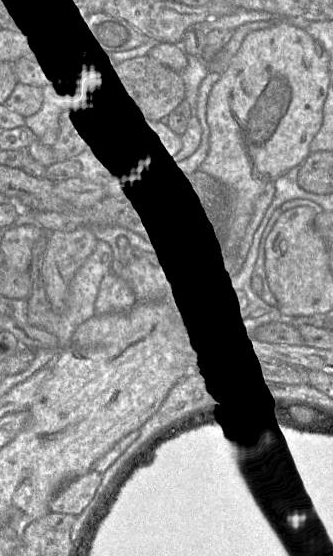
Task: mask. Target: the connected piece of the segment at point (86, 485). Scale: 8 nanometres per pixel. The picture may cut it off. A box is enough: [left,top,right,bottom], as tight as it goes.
[49,470,103,516]

